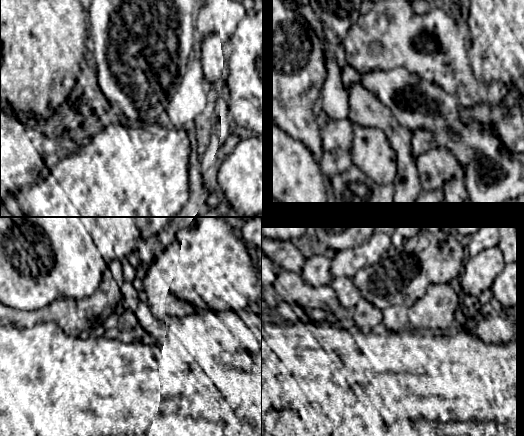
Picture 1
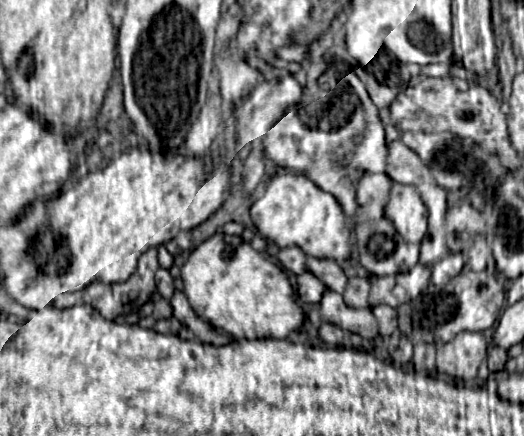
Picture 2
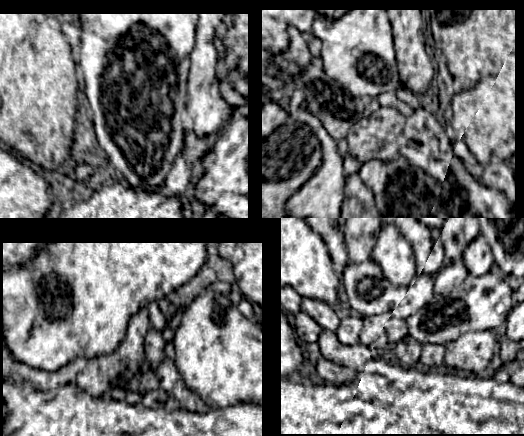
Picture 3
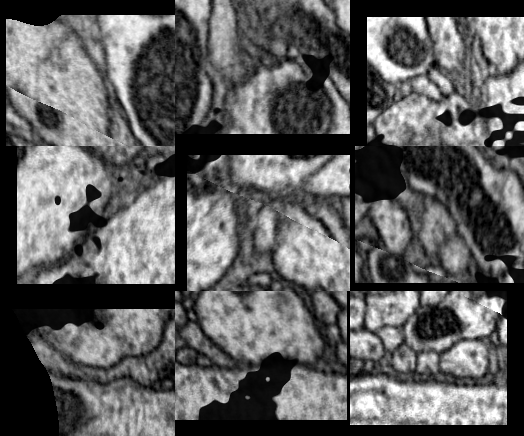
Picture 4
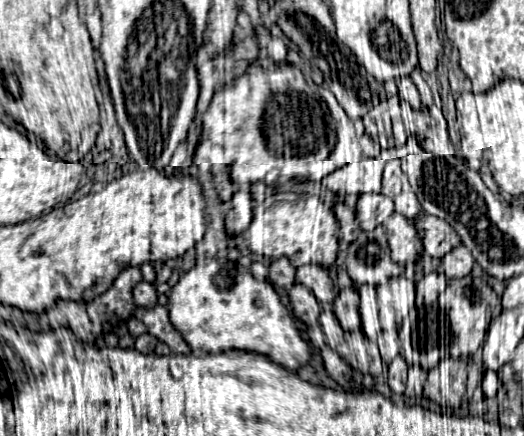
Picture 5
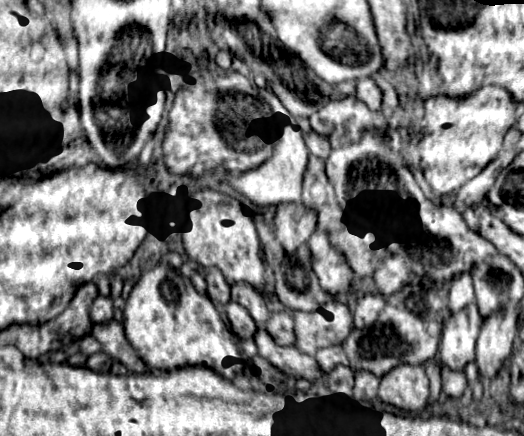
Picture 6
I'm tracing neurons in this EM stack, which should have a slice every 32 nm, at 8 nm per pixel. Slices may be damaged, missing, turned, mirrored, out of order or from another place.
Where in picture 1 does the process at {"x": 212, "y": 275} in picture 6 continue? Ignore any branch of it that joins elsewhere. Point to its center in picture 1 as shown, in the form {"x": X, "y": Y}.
{"x": 256, "y": 231}

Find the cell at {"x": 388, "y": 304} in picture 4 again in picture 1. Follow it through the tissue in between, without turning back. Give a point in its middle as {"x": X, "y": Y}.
{"x": 347, "y": 263}

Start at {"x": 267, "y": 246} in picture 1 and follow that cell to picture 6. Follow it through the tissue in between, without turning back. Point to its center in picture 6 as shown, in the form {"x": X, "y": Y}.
{"x": 248, "y": 296}

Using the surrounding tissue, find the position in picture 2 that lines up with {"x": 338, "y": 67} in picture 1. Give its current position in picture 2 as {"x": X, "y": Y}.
{"x": 382, "y": 129}

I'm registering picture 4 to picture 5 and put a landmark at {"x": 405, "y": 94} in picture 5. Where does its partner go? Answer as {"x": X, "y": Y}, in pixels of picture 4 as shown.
{"x": 423, "y": 90}

